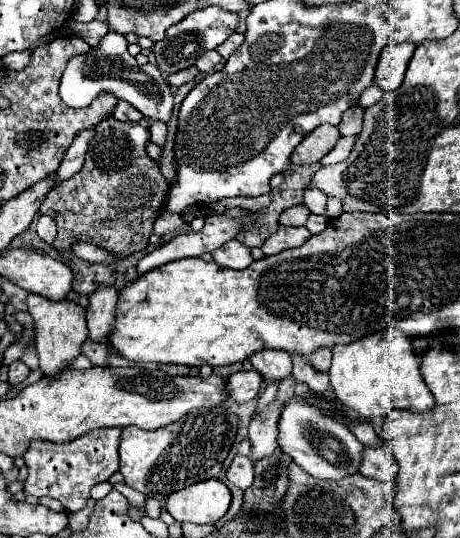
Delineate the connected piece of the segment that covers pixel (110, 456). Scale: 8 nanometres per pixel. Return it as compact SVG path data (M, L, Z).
M109 427L101 431L89 431L81 439L71 443L45 443L33 441L25 453L25 465L29 467L29 477L25 481L25 491L35 497L49 495L65 507L65 511L79 511L89 499L89 491L95 483L107 481L119 469L119 435L121 429Z

